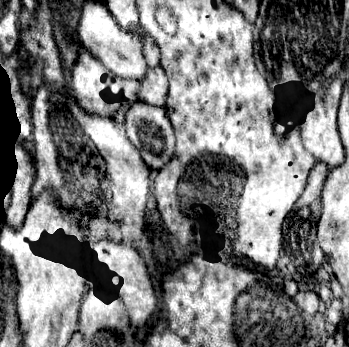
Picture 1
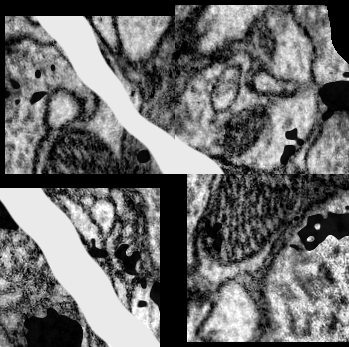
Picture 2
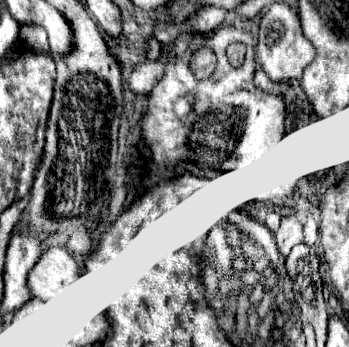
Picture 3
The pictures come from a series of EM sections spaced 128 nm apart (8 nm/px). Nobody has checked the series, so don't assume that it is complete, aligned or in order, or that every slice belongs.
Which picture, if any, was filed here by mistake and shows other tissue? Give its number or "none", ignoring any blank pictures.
none

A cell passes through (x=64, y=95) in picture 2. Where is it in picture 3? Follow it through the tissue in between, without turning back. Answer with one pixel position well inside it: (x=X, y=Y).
(x=26, y=3)

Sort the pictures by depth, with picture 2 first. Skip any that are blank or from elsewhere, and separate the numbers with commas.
2, 3, 1

